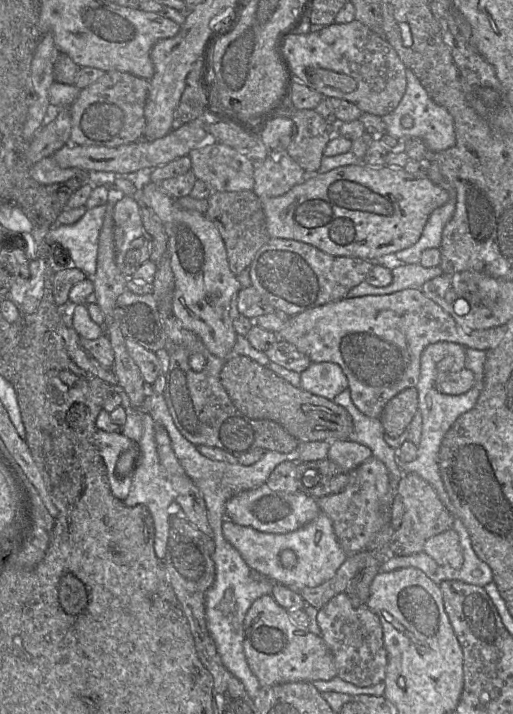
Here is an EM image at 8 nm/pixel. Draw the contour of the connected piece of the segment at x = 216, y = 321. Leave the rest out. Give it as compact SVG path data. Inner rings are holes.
M117 176L109 189L121 191L125 196L133 197L141 207L150 209L161 221L168 238L168 253L174 273L173 311L181 324L196 334L205 347L215 356L226 360L232 355L237 339L237 333L230 317L230 303L233 296L243 288L237 276L229 267L227 252L223 238L217 227L206 215L193 210L181 208L177 200L164 193L160 184L148 183L142 190L137 191L129 176Z

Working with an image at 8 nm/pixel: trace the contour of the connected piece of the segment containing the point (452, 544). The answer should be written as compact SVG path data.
M453 528L429 538L423 552L439 565L460 569L464 563L459 535Z

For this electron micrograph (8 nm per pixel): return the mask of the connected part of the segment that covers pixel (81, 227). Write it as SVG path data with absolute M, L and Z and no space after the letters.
M107 204L87 209L80 220L72 225L56 225L46 235L47 244L57 244L70 252L71 266L83 271L88 278L92 278L97 270L99 237L104 222Z

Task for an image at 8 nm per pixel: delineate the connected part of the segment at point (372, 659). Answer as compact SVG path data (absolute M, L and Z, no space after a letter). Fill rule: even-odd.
M340 593L318 611L317 622L340 679L358 687L371 687L384 681L387 651L383 629L378 616L367 605L355 607L346 593Z

